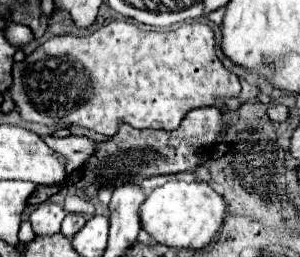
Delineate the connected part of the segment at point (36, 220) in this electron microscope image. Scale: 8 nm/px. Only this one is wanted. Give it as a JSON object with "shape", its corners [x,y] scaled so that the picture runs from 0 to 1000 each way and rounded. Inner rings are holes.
{"shape":[[[143,786],[130,794],[103,840],[97,840],[97,864],[110,879],[110,903],[123,918],[170,918],[183,903],[197,903],[203,887],[203,864],[210,848],[223,840],[223,825],[190,802],[190,794],[170,794],[170,786]]]}

